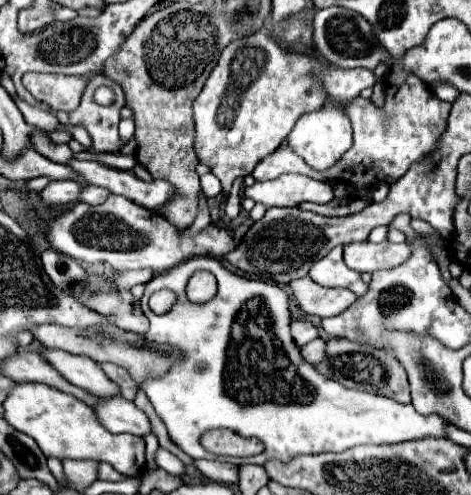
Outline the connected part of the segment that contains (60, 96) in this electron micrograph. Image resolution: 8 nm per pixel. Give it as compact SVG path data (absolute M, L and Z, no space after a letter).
M25 73L23 85L37 101L49 105L51 109L71 111L79 105L79 99L85 89L85 79L69 75Z

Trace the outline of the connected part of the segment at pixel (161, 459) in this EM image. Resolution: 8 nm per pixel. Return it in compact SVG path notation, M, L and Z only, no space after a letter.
M159 447L159 451L157 451L157 465L171 475L183 475L185 473L185 465L173 453L165 451L163 447Z

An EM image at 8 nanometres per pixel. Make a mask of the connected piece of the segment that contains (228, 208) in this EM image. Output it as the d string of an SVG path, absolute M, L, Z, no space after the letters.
M241 179L233 183L233 191L229 193L227 197L227 205L225 205L225 217L229 219L235 219L239 215L239 209L241 209L241 199L239 199L239 189L241 189Z

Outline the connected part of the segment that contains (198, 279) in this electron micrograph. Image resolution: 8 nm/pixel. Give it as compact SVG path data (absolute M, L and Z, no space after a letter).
M197 271L189 279L186 295L193 303L207 303L217 293L217 281L209 271Z

